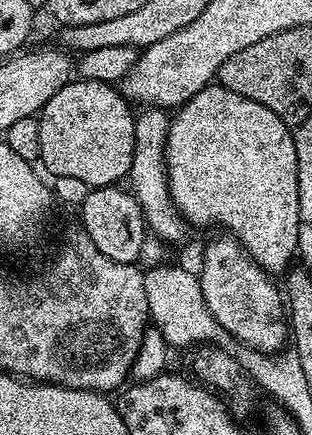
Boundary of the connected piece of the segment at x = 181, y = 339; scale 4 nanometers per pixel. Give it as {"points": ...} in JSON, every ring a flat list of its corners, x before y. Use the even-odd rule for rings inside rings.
{"points":[[154,266,144,272,148,315,151,325,161,332,169,347,209,344,233,351,236,341,222,329,205,305,199,277,184,268]]}

